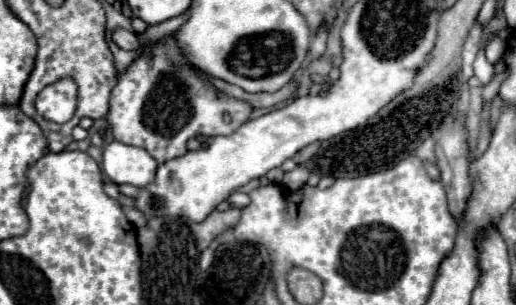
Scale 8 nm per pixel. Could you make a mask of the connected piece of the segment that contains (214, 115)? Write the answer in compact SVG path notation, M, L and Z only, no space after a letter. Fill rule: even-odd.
M166 38L154 44L148 56L140 54L140 58L134 64L130 64L124 74L120 74L120 80L110 96L110 112L106 120L114 134L114 140L144 148L158 160L158 164L162 164L170 158L178 158L186 154L188 152L186 142L194 136L232 134L242 122L248 120L250 112L252 106L246 106L246 102L238 102L236 98L222 98L214 94L214 86L210 86L202 78L202 72L198 68L186 62L184 54L174 46L174 38Z

